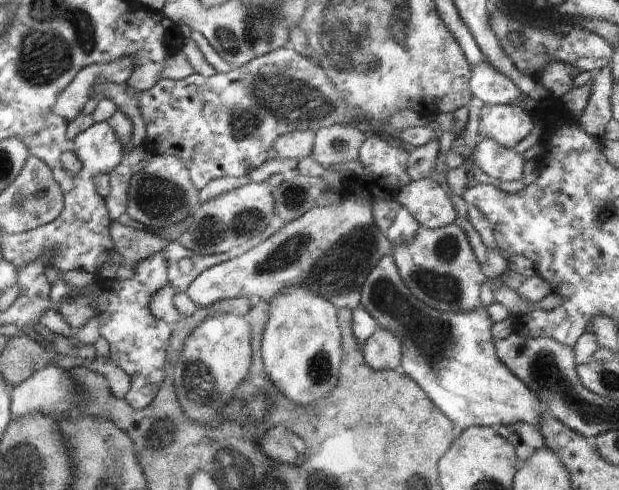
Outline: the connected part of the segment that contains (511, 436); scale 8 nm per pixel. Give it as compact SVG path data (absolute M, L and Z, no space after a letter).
M513 423L496 428L497 432L515 447L516 455L521 463L531 456L534 450L544 446L539 424Z

